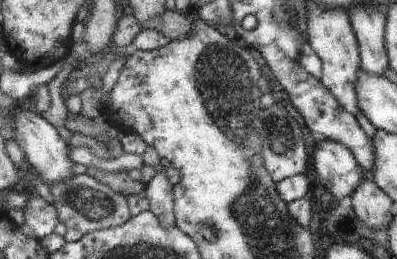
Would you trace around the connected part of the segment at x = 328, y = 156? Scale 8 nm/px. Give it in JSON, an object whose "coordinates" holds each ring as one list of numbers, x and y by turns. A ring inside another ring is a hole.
{"coordinates":[[323,140,313,153,321,183,340,201,348,199,363,184,363,169,345,145]]}

